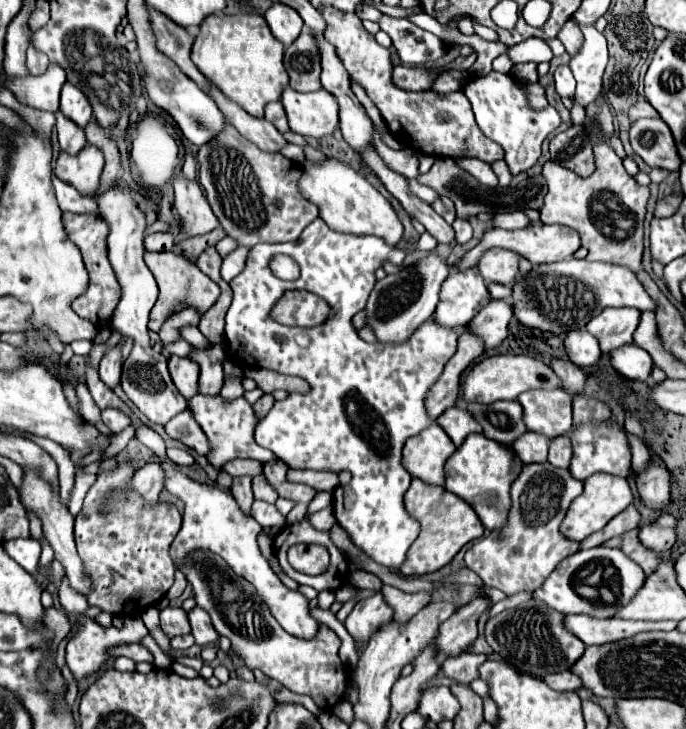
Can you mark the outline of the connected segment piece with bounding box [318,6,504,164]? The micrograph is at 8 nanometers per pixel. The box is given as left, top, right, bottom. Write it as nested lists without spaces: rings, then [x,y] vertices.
[[[318,8],[324,16],[328,28],[326,28],[326,40],[336,46],[338,58],[342,60],[348,74],[368,92],[372,102],[380,111],[390,132],[396,140],[400,140],[402,146],[414,146],[418,152],[432,154],[432,156],[460,156],[470,154],[472,158],[478,158],[488,164],[502,160],[504,152],[502,146],[490,140],[488,136],[482,136],[482,130],[476,126],[476,120],[472,118],[472,108],[468,98],[462,90],[452,94],[432,94],[432,96],[416,96],[416,92],[408,92],[402,88],[396,88],[392,82],[392,64],[390,64],[390,52],[382,48],[370,32],[362,26],[362,20],[354,12],[342,12],[338,8]]]

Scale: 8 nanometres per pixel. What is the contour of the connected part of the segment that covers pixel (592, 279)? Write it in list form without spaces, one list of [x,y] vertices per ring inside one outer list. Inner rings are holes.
[[[576,258],[534,266],[534,270],[526,274],[526,278],[516,280],[508,302],[514,306],[514,316],[524,326],[540,328],[552,334],[582,330],[590,318],[598,316],[598,312],[608,306],[632,306],[640,312],[656,310],[654,300],[648,296],[648,292],[630,268]]]

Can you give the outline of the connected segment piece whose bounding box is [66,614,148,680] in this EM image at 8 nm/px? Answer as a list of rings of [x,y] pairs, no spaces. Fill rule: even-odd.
[[[70,614],[70,620],[72,622],[78,622],[78,620],[82,622],[80,632],[66,646],[66,664],[72,670],[72,674],[74,674],[76,680],[82,680],[82,678],[88,678],[88,676],[96,674],[106,664],[106,660],[110,658],[108,656],[110,648],[116,648],[116,646],[122,646],[122,644],[140,642],[144,636],[148,636],[148,630],[146,630],[146,626],[144,626],[144,622],[142,622],[140,616],[126,616],[124,618],[124,628],[120,628],[120,630],[114,628],[114,626],[102,628],[92,618],[84,618],[82,620],[78,614]]]

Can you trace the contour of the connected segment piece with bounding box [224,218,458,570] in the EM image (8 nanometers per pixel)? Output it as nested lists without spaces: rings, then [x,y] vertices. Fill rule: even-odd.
[[[316,218],[310,222],[298,240],[288,244],[262,244],[252,248],[246,260],[246,268],[238,274],[230,288],[234,292],[232,306],[226,314],[226,342],[228,356],[234,364],[242,358],[246,364],[264,366],[282,374],[304,378],[310,384],[308,394],[288,394],[284,400],[274,402],[266,418],[256,426],[256,442],[268,450],[272,450],[280,460],[284,460],[290,468],[310,468],[310,470],[330,470],[342,472],[350,470],[352,480],[348,486],[339,485],[334,493],[334,516],[338,524],[350,534],[352,542],[362,548],[372,560],[386,568],[400,568],[410,544],[418,538],[420,526],[404,508],[404,494],[410,486],[412,476],[402,468],[402,446],[410,436],[420,434],[424,428],[432,424],[432,418],[426,412],[424,400],[440,378],[446,362],[456,352],[458,334],[452,328],[440,326],[434,318],[416,328],[416,332],[400,344],[368,344],[358,336],[358,330],[352,326],[352,318],[356,312],[364,310],[368,296],[376,284],[374,272],[382,268],[384,262],[392,262],[400,266],[404,260],[404,252],[400,248],[386,246],[384,240],[374,236],[342,236],[334,232]],[[274,254],[288,254],[298,260],[302,274],[294,282],[284,282],[276,278],[268,262]],[[286,290],[310,290],[324,298],[330,304],[330,316],[324,324],[314,328],[290,328],[274,322],[268,312],[274,302]]]

